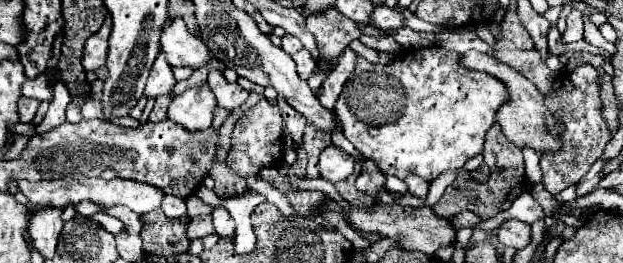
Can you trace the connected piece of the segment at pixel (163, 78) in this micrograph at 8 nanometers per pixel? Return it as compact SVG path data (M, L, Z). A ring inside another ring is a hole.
M160 51L156 57L156 63L150 71L150 77L148 77L148 83L144 89L144 97L150 99L150 97L158 97L158 95L170 95L174 85L176 85L176 79L172 75L172 67L166 63L164 53Z

